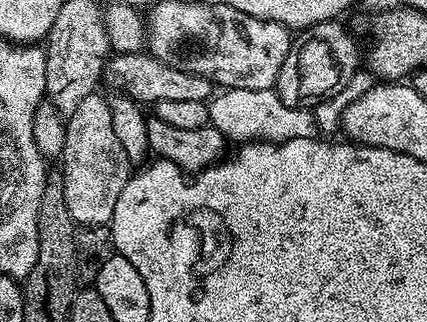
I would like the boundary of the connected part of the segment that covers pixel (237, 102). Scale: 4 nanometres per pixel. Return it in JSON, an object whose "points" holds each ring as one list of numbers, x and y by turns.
{"points":[[226,88,217,91,208,104,208,124,217,128,229,141,235,142,279,142,318,136,313,113,307,107,286,106,286,102,282,102,282,98,272,88]]}

